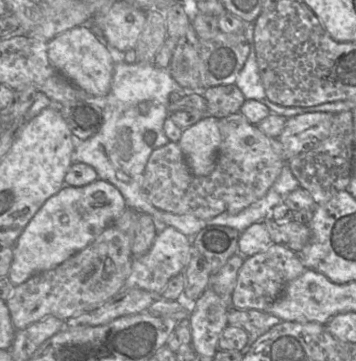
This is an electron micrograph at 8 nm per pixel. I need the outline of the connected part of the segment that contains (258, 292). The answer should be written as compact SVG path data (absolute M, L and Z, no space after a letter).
M272 244L267 250L245 258L239 269L231 305L237 309L255 309L267 312L268 308L282 295L286 286L308 270L293 250Z

